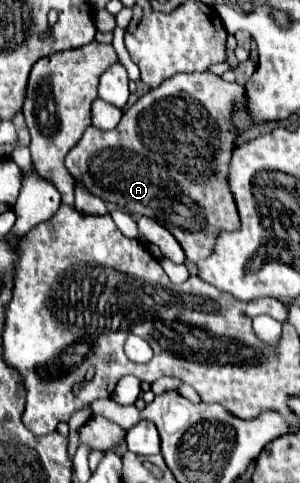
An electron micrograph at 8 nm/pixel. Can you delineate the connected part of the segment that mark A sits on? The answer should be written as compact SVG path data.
M191 72L191 74L177 74L169 80L165 80L161 86L157 86L155 90L147 92L145 96L141 96L129 110L123 112L123 118L121 122L117 124L115 130L99 130L99 128L93 128L89 126L83 134L83 138L79 140L79 144L67 154L67 170L69 174L77 180L77 182L83 182L85 188L111 202L113 206L121 208L123 212L129 212L129 214L141 214L141 216L149 216L153 220L157 220L161 226L165 226L175 238L177 242L181 244L181 248L185 250L185 258L189 262L199 262L203 260L205 256L211 254L213 246L215 246L215 240L217 240L217 232L221 230L227 230L231 232L235 226L239 226L239 214L237 214L237 208L235 208L235 202L233 202L233 196L229 192L229 186L227 186L227 170L229 170L229 162L231 162L231 154L233 154L233 140L235 140L235 130L231 126L231 108L235 104L235 100L239 100L241 106L245 106L245 88L239 86L239 84L229 84L229 82L223 82L219 76L215 74L209 74L209 72Z

